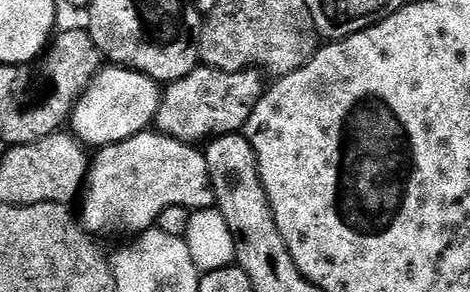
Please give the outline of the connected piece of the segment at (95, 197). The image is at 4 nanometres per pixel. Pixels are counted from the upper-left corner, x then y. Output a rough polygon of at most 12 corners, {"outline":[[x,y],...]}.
{"outline":[[153,129],[92,156],[94,237],[212,207],[205,152]]}

